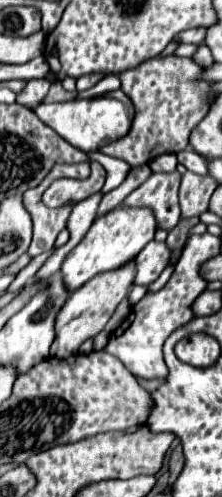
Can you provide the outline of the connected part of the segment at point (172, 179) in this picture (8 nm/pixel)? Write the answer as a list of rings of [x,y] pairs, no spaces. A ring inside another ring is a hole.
[[[153,173],[143,185],[139,185],[123,203],[129,207],[151,207],[157,217],[157,227],[171,231],[179,217],[179,183],[181,175],[173,173]]]

